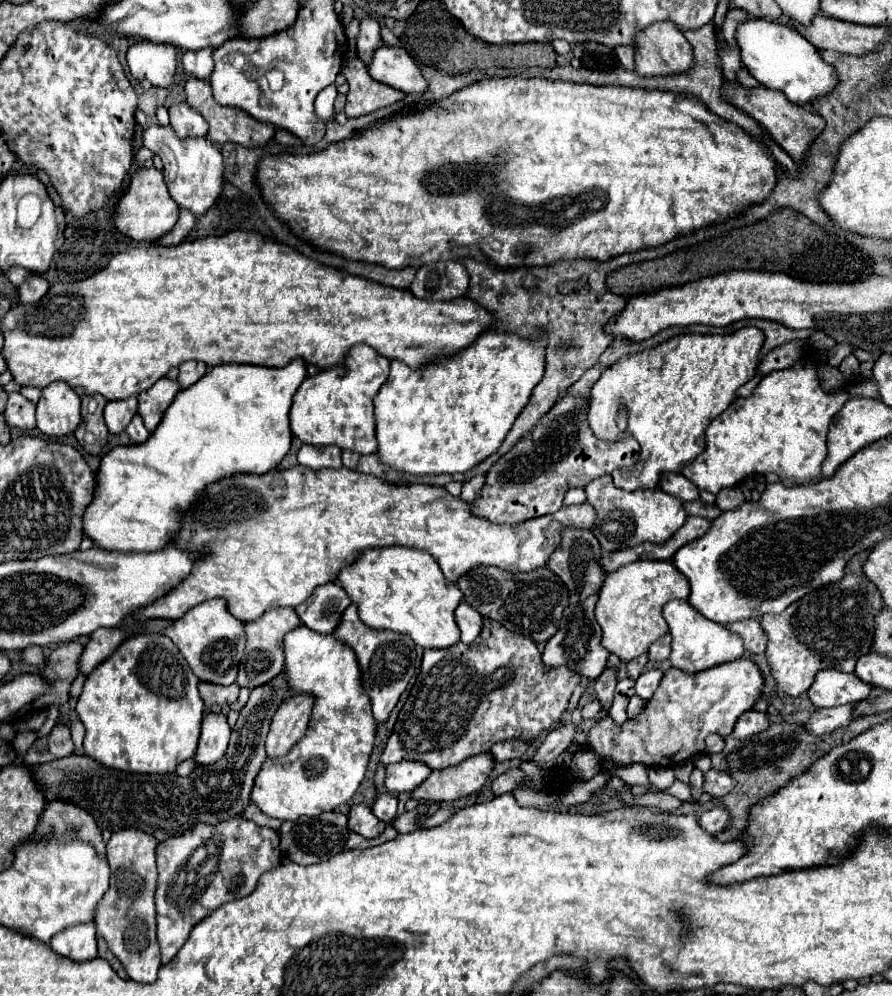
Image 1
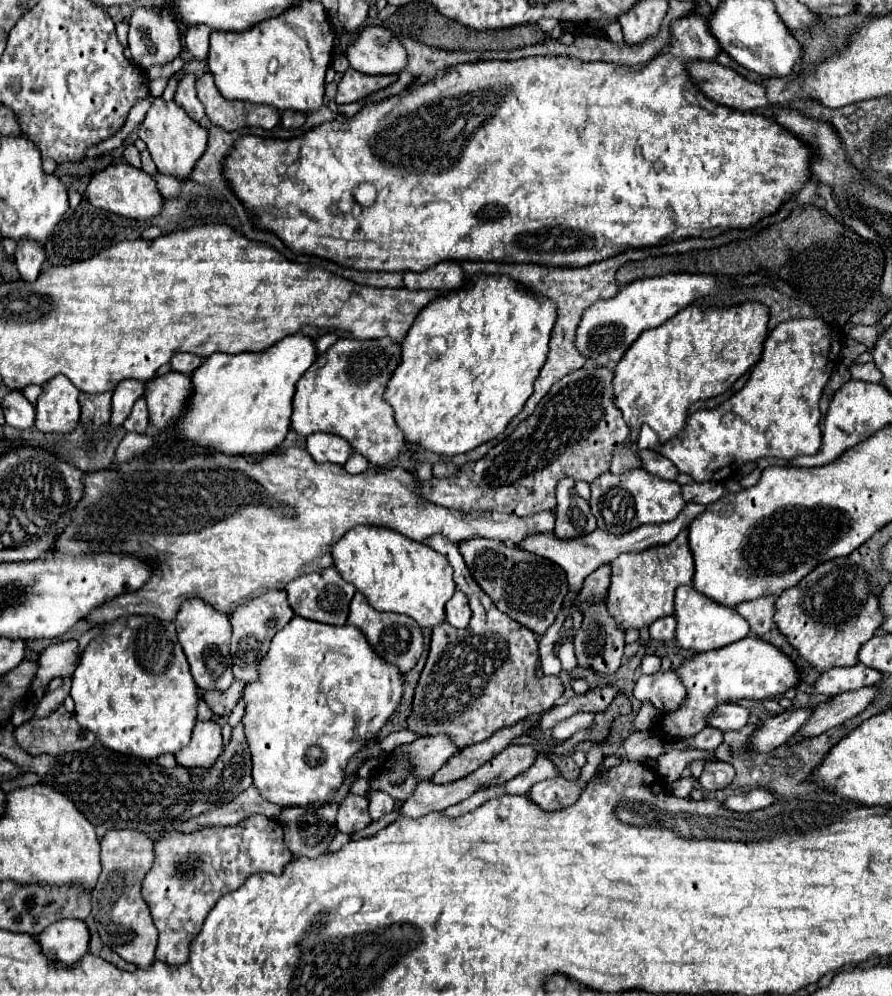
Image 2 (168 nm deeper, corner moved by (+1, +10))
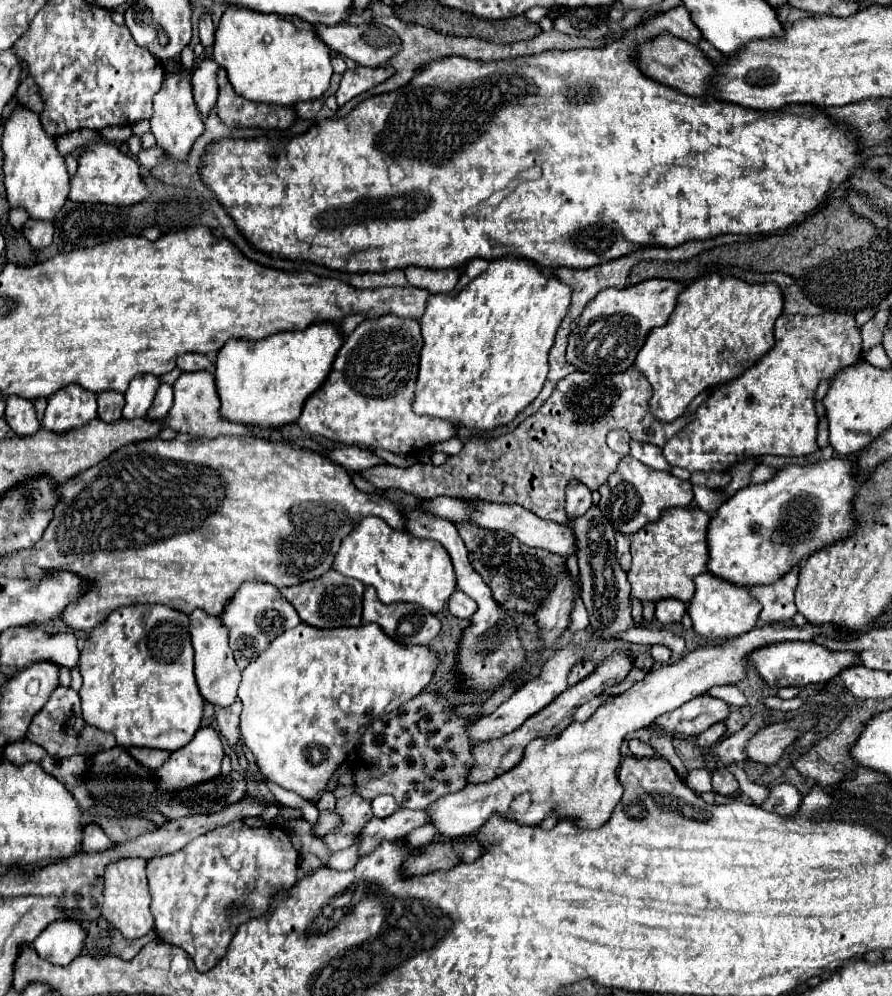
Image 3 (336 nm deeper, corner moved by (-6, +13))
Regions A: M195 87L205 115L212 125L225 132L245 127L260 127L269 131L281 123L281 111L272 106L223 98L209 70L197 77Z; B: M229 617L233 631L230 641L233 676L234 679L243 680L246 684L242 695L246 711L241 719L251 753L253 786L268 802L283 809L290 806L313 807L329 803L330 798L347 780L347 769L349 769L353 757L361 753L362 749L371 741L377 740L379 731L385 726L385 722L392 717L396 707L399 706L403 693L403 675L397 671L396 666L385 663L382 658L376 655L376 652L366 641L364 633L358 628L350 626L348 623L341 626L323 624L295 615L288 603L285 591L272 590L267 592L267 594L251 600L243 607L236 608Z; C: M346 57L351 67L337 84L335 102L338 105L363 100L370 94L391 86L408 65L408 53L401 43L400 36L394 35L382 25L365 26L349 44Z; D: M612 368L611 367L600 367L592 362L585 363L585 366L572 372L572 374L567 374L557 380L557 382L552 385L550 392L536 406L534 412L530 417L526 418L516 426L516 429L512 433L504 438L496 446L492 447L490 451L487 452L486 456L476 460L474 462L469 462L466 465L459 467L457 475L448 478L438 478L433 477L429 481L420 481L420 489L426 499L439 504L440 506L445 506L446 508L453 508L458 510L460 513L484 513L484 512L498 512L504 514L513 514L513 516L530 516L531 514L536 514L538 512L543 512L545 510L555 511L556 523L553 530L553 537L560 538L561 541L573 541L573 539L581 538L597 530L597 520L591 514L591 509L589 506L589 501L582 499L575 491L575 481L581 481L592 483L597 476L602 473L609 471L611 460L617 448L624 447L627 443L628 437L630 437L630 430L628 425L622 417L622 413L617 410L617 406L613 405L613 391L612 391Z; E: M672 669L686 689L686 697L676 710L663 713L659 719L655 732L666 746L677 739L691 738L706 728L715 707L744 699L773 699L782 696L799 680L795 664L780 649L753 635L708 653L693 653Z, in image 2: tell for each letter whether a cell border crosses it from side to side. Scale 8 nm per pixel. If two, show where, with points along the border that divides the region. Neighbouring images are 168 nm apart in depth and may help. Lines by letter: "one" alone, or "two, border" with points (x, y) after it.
A: one
B: two, border (295, 615), (271, 638), (267, 652), (258, 663), (258, 676), (246, 685)
C: two, border (350, 67), (368, 74), (397, 75)
D: two, border (574, 481), (571, 477), (567, 476), (556, 484), (555, 510)
E: one

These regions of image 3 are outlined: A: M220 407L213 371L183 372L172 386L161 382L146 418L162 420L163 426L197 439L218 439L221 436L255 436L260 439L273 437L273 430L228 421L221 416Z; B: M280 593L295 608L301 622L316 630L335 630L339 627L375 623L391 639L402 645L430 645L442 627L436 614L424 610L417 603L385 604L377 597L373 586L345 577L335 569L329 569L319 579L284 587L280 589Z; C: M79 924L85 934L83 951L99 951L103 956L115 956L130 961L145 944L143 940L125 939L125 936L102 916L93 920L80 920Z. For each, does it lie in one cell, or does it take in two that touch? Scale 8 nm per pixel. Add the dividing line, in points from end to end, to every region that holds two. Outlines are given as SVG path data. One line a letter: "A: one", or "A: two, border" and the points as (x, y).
A: two, border (172, 386), (173, 401), (163, 421)
B: two, border (366, 586), (362, 598), (362, 623)
C: one

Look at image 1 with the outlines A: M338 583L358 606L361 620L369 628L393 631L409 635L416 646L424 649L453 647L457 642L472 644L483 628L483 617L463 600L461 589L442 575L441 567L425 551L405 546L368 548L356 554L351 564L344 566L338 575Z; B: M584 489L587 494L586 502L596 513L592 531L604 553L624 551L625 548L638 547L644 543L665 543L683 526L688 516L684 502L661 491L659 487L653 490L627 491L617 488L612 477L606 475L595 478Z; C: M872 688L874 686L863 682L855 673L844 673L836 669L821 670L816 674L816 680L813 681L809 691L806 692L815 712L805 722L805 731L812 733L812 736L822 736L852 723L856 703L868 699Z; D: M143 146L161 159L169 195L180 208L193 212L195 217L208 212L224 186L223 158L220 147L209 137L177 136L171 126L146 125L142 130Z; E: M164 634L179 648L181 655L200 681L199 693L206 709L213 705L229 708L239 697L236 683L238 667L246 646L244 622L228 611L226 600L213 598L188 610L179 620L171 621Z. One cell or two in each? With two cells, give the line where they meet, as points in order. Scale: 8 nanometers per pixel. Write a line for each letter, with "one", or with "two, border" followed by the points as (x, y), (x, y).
A: two, border (462, 599), (456, 606), (453, 615), (454, 622), (458, 627), (460, 640)
B: one
C: two, border (855, 704), (845, 703), (817, 707), (815, 709)
D: one
E: two, border (200, 683), (209, 682), (221, 685), (235, 683)

